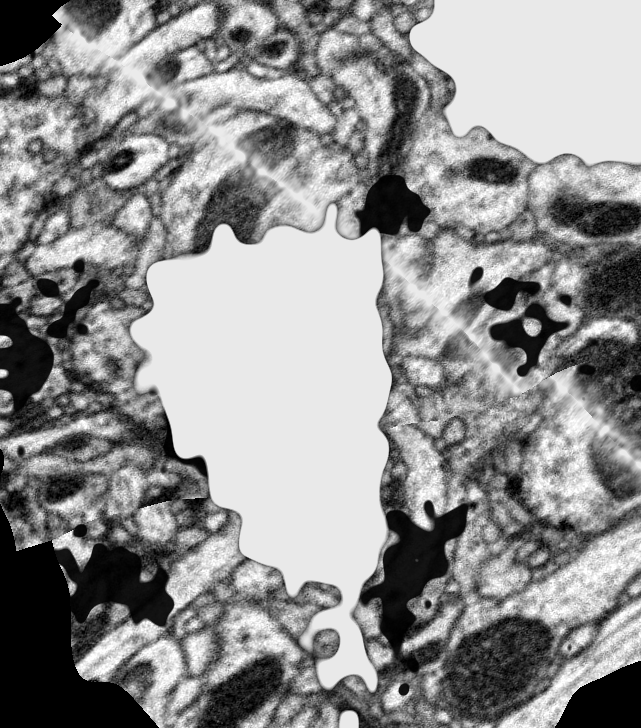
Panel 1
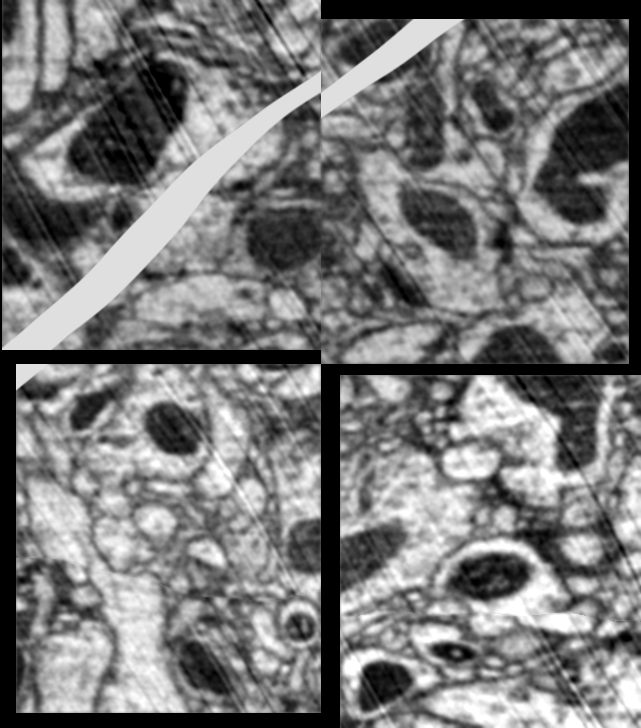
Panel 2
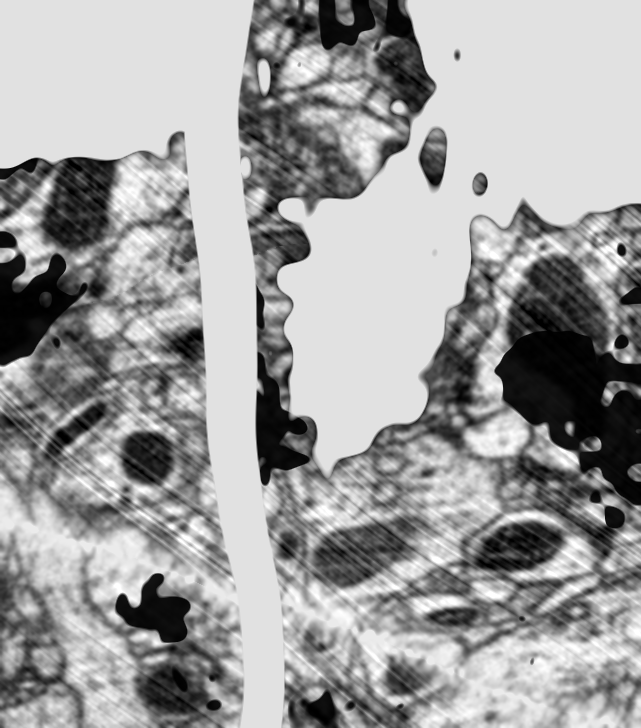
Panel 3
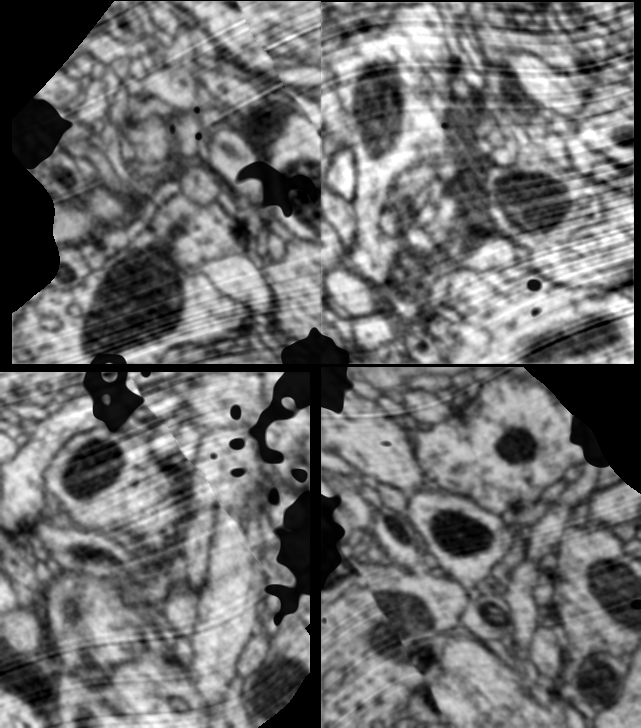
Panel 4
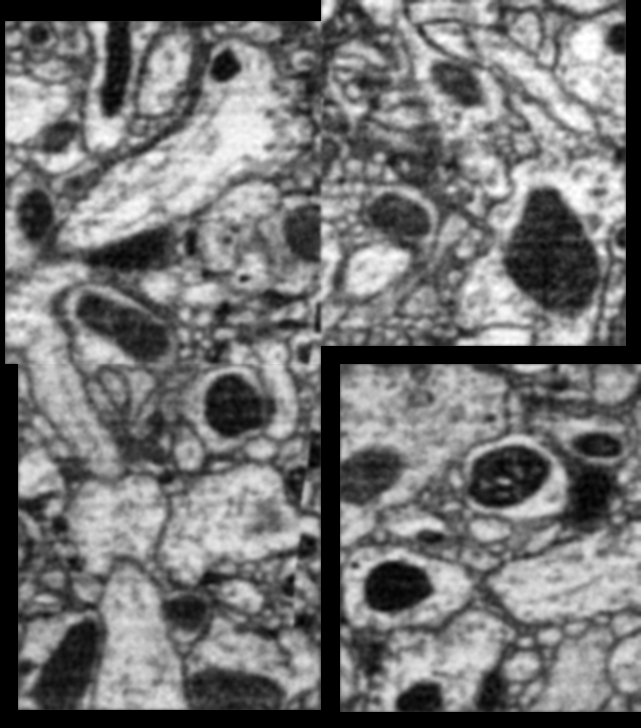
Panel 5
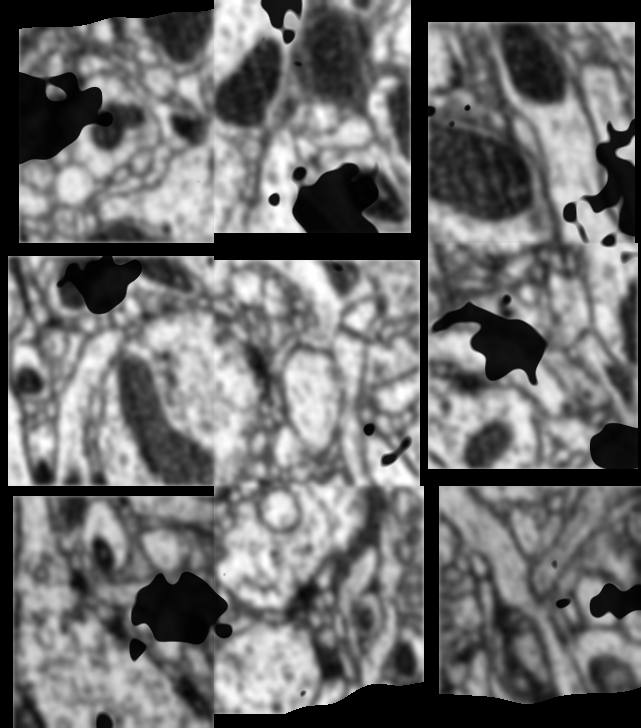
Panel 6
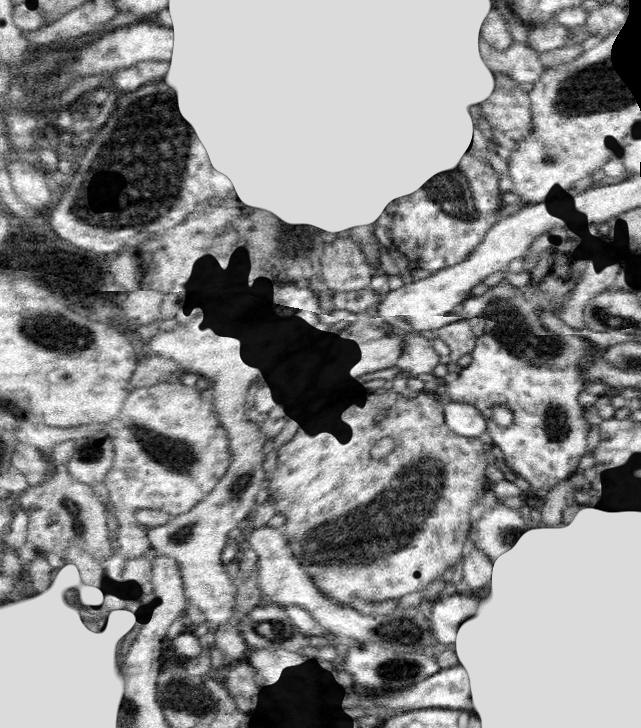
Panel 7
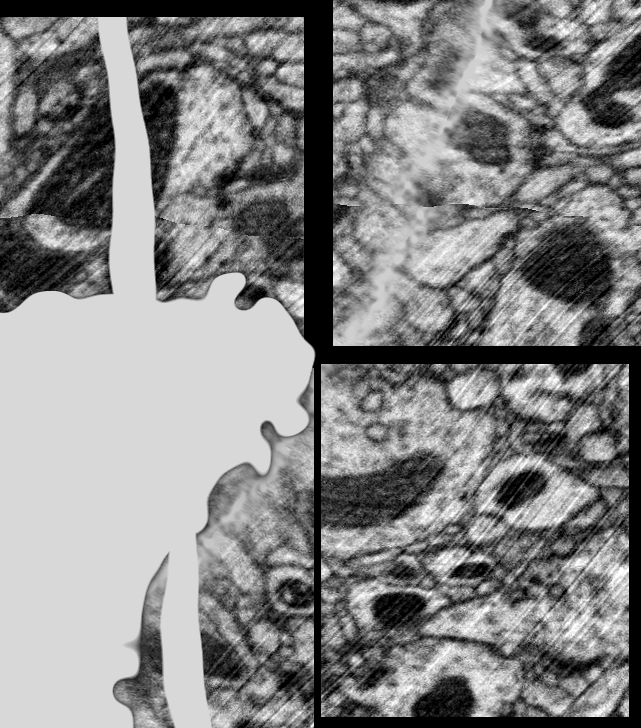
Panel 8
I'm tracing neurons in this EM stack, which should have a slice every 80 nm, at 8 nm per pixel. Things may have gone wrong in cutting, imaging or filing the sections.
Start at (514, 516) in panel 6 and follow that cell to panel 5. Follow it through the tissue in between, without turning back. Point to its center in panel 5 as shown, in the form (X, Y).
(620, 62)

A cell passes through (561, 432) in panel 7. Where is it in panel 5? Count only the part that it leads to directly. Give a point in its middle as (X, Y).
(549, 256)

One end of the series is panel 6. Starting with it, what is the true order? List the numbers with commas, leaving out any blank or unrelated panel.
6, 1, 7, 8, 2, 3, 4, 5

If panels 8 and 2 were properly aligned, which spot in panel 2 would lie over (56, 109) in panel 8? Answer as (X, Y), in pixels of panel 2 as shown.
(85, 59)

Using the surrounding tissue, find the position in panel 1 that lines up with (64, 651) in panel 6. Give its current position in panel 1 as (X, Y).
(11, 152)

